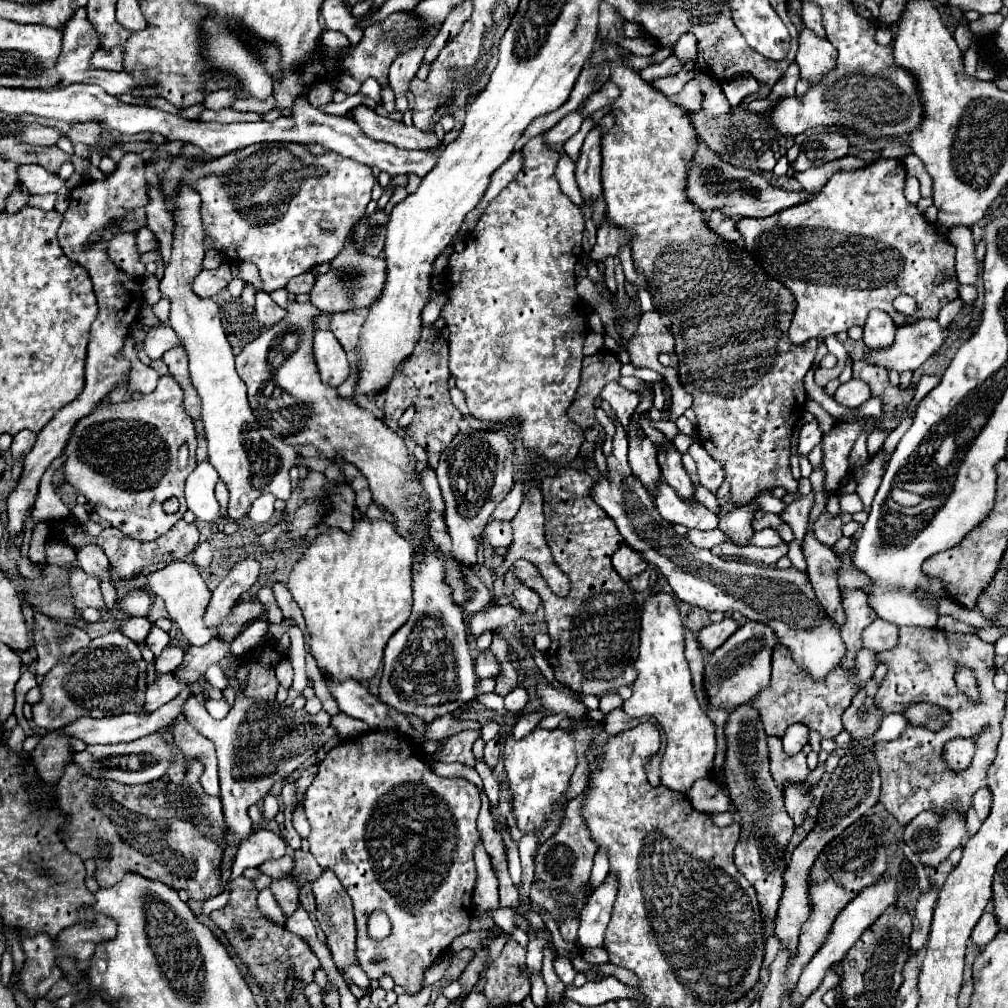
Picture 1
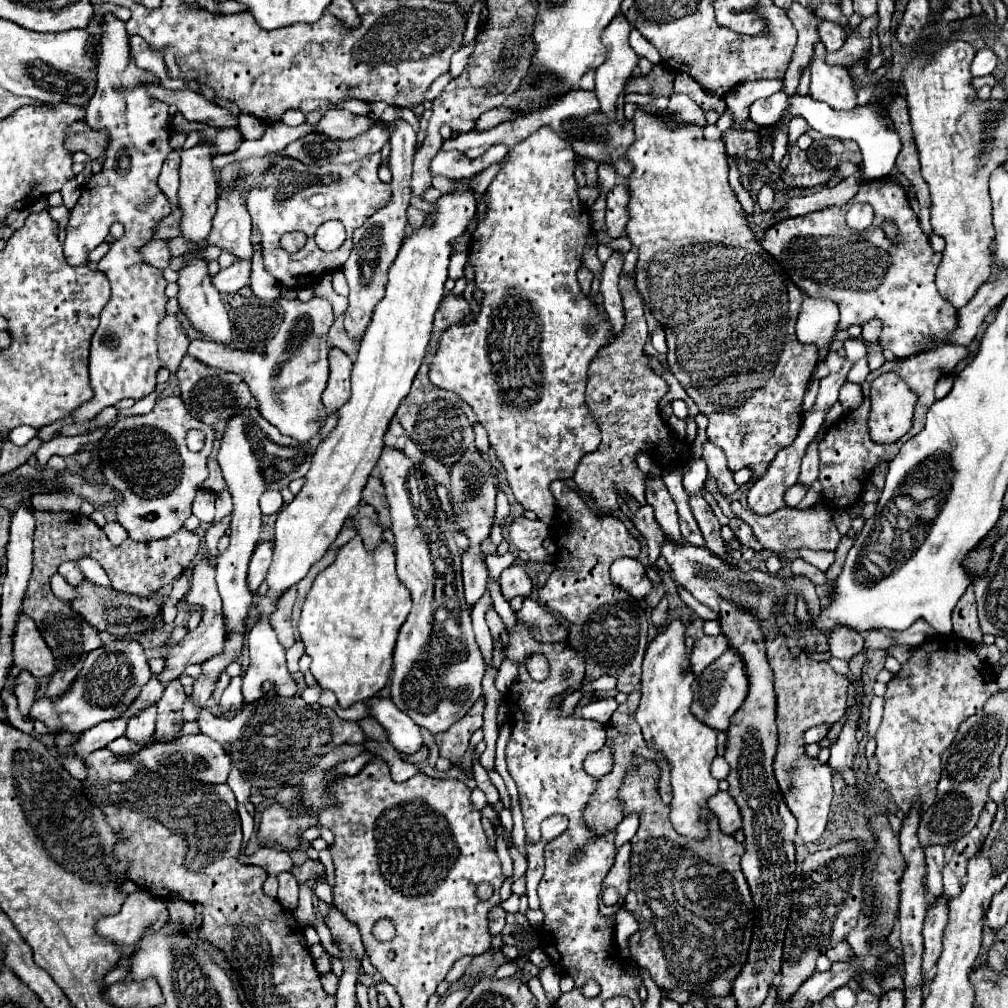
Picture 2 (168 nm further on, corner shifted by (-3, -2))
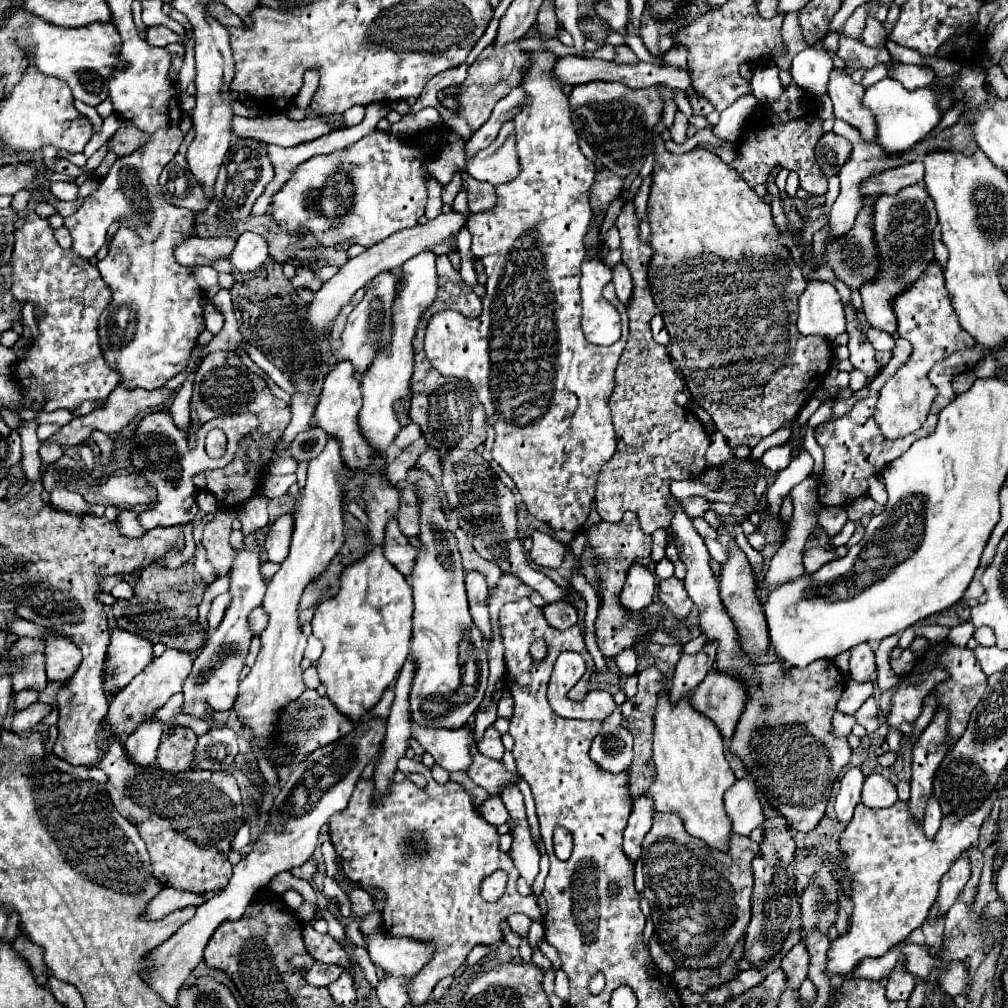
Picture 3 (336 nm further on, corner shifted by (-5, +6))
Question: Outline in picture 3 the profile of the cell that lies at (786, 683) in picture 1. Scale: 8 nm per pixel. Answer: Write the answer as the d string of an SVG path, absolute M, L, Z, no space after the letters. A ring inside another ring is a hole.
M673 501L671 507L675 513L671 523L675 547L679 559L687 565L685 589L699 609L699 625L707 641L719 643L715 671L739 677L747 689L749 703L741 711L729 751L743 761L745 771L753 777L767 803L777 809L793 829L811 831L825 815L825 805L837 773L851 761L847 737L835 737L831 733L831 717L845 689L845 677L839 667L827 659L811 663L805 669L789 671L789 675L777 667L777 661L764 665L750 663L739 643L737 629L721 601L719 579L709 567L711 555L703 537L695 531L691 519L683 513L677 501Z

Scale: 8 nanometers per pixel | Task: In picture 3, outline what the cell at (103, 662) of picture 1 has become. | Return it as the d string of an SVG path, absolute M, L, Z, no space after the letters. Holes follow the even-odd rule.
M33 703L29 705L27 709L21 709L21 711L13 711L13 721L11 721L11 731L13 733L23 733L23 731L29 731L33 729L53 707L51 705L43 705L43 703Z

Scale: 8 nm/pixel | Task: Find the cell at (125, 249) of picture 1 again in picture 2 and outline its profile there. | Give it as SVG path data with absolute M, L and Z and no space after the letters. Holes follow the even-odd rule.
M151 239L139 249L139 253L141 253L141 257L147 265L153 265L157 269L165 269L169 265L171 255L169 255L169 249L167 249L165 241L153 241Z

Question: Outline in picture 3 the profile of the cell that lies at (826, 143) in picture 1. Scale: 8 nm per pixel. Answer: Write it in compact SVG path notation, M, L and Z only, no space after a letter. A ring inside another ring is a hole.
M825 133L815 147L815 157L821 171L827 177L833 177L845 165L851 151L853 151L853 145L845 137L839 137L835 133Z

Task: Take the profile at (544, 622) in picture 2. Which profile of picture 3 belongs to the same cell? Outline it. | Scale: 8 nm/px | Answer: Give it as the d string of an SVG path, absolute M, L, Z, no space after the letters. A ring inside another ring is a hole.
M557 601L543 607L545 619L555 629L569 629L577 623L577 609L569 601Z

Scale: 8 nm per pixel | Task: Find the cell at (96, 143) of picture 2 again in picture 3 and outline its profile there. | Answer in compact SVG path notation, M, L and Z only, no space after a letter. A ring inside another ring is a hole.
M127 123L123 125L111 139L111 151L117 153L117 157L125 157L125 155L131 155L133 151L141 149L147 141L147 133L143 133L141 129L137 129L133 123Z

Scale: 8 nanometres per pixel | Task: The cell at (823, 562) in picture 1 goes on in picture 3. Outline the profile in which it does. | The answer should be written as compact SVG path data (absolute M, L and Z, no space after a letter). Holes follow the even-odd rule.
M867 643L851 651L851 679L865 681L875 673L875 655Z

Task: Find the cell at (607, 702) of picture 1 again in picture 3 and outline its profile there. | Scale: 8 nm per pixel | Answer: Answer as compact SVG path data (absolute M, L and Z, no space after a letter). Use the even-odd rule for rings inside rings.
M591 691L581 701L567 699L567 719L599 719L603 721L617 707L613 695L607 691Z

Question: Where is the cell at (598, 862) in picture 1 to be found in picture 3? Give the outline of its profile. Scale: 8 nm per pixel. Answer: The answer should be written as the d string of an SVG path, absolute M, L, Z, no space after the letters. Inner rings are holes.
M667 689L661 693L655 715L653 763L657 775L647 793L655 799L655 811L679 815L691 837L701 839L711 849L727 851L731 819L723 805L723 793L735 783L735 775L725 759L723 739L705 715L697 715L697 711L689 707L687 697L681 703L671 705Z

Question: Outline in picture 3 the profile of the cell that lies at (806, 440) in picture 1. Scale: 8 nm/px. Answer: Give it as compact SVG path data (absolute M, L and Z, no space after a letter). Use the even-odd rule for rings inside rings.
M807 477L805 481L801 481L799 485L795 485L789 493L791 501L793 501L793 519L791 519L791 525L789 525L789 531L785 535L785 541L781 543L781 547L777 549L777 553L773 555L771 563L769 563L769 569L763 577L763 581L757 582L757 587L775 587L779 583L785 583L789 579L797 579L805 573L803 569L803 549L805 549L805 541L813 535L813 529L815 529L815 521L817 517L813 515L815 513L815 505L819 505L819 499L817 499L817 483L815 479Z

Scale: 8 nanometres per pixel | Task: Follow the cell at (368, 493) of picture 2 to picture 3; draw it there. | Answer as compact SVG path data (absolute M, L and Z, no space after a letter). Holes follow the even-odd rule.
M401 489L401 511L399 511L399 527L407 537L419 535L419 497L411 489Z

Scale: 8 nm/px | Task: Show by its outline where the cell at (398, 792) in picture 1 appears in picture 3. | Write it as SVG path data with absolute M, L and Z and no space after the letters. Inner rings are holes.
M422 762L417 763L417 773L423 773L427 777L425 789L419 789L413 781L395 783L395 787L391 787L391 793L383 799L383 803L379 807L375 807L373 799L371 799L373 781L361 779L351 795L347 809L329 819L329 841L333 843L337 855L343 859L341 865L343 865L345 875L355 885L359 885L363 889L379 885L385 889L383 915L385 915L385 931L389 935L425 939L425 941L437 945L437 951L435 951L429 967L425 967L425 971L421 971L421 975L417 975L417 979L413 979L413 983L409 987L411 1001L415 1005L423 1005L423 1003L427 1003L435 983L447 975L453 975L477 943L485 943L489 947L501 945L501 941L503 941L501 921L503 919L507 919L511 913L525 913L529 919L539 921L541 911L539 911L535 899L523 897L517 893L519 871L513 867L513 861L509 859L509 855L499 851L497 829L493 825L485 823L485 819L481 819L479 811L473 807L471 797L463 791L463 787L453 781L449 781L445 785L435 783L435 779L431 777L431 769ZM497 869L509 873L507 891L499 901L487 903L479 895L481 881L487 875L495 873Z

